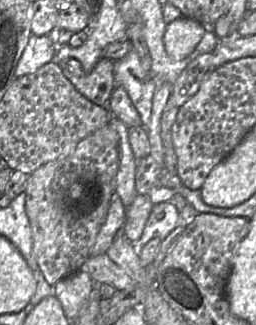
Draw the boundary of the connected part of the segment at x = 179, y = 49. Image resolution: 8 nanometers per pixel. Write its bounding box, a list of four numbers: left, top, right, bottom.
[163,17,209,61]

